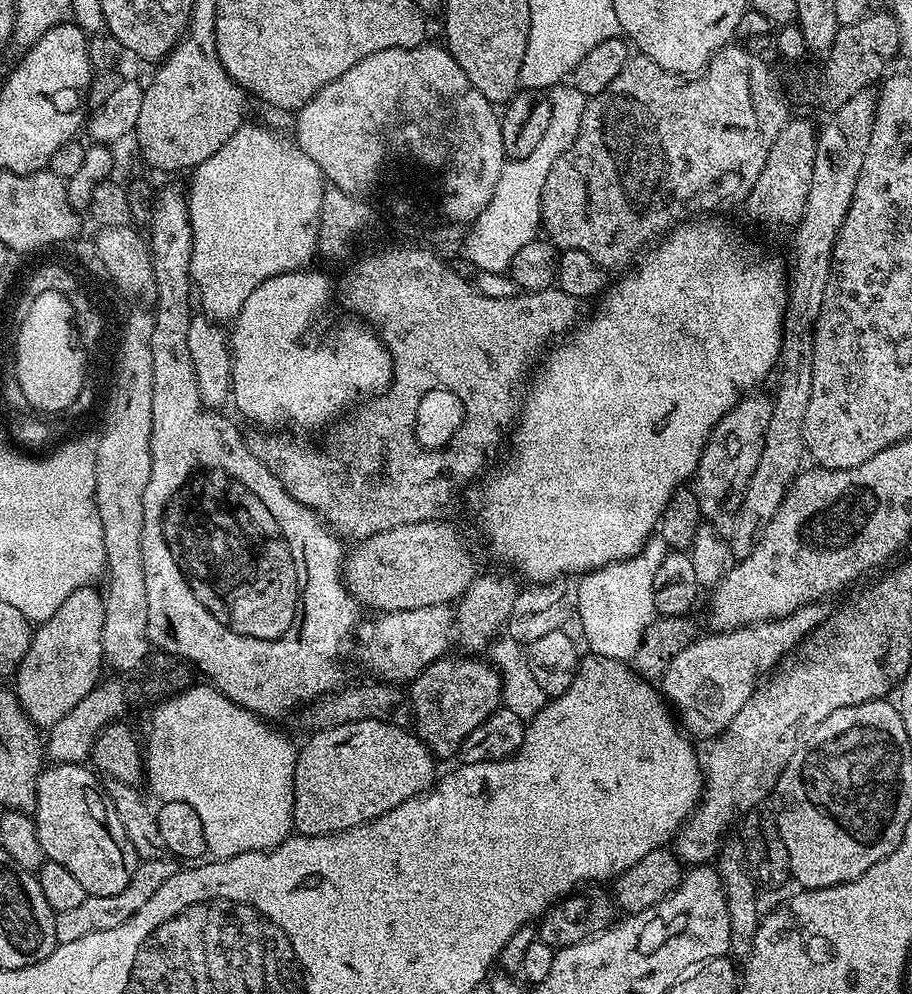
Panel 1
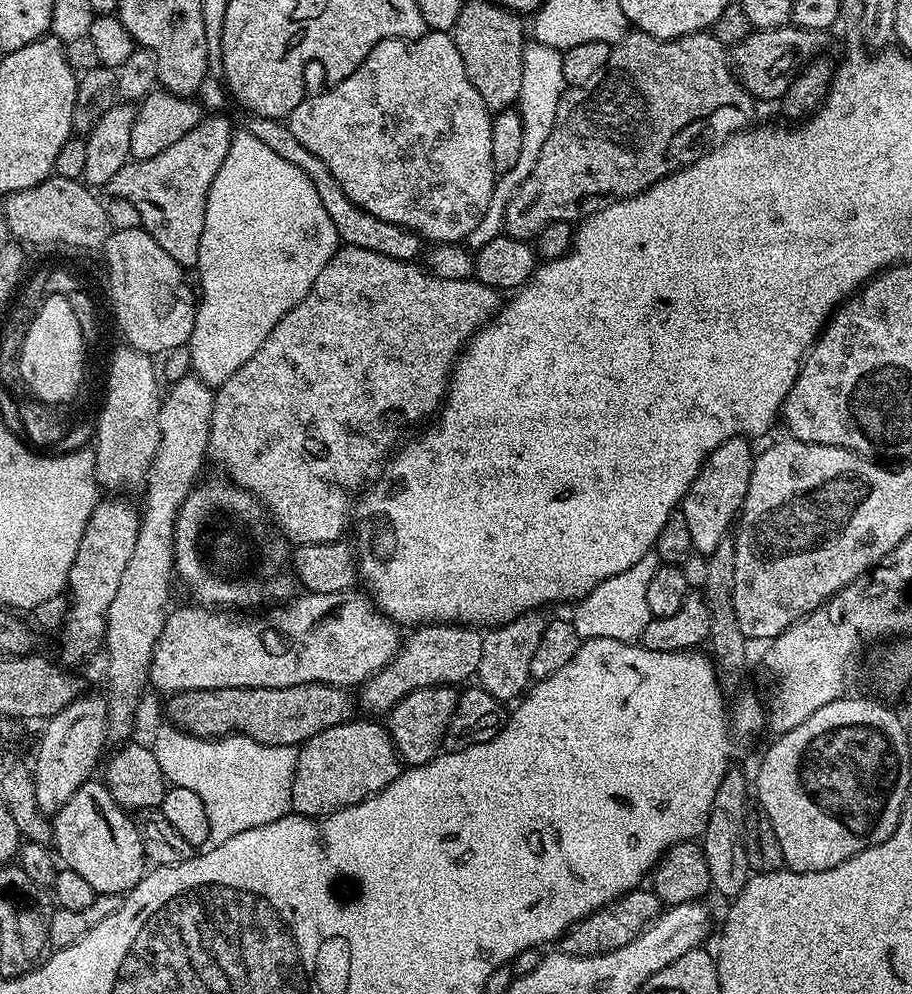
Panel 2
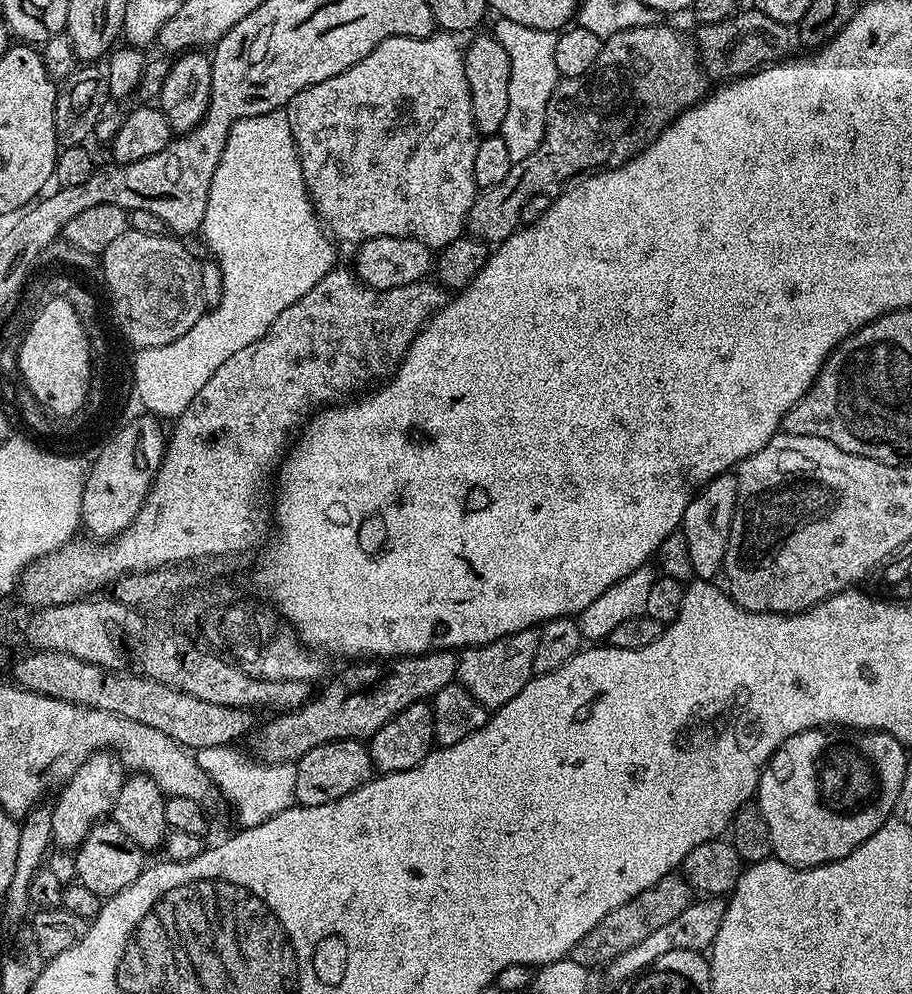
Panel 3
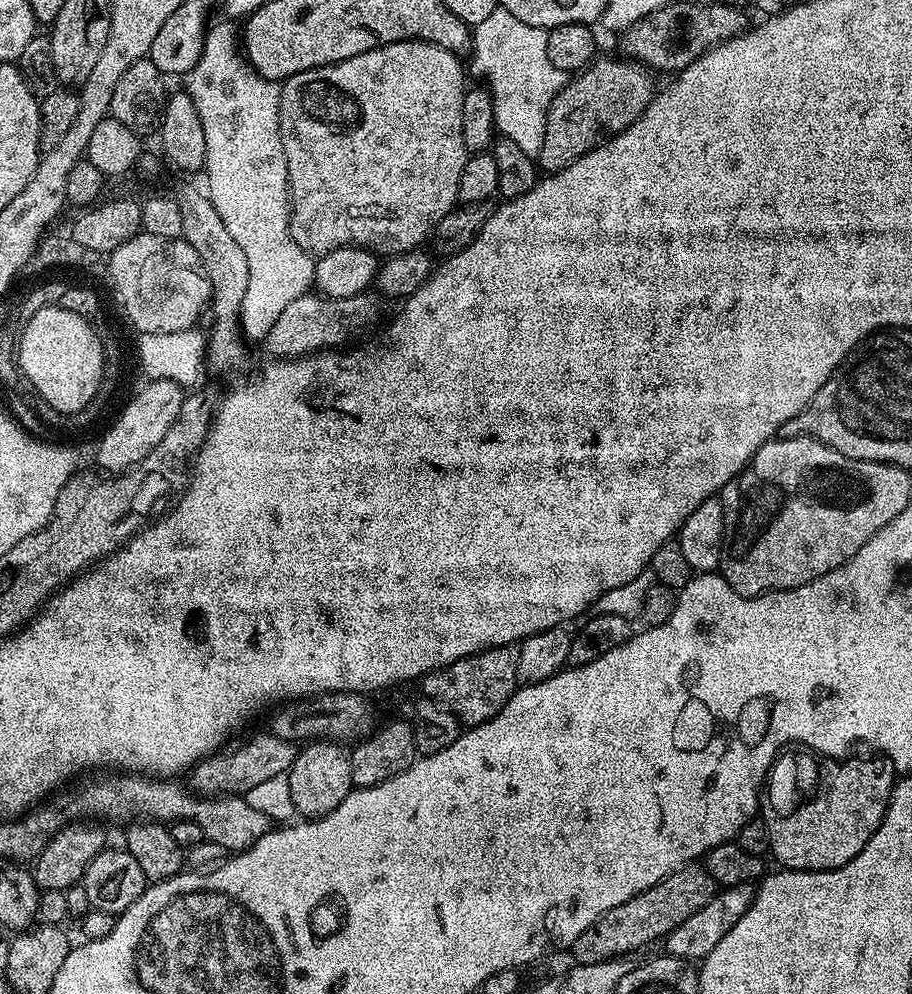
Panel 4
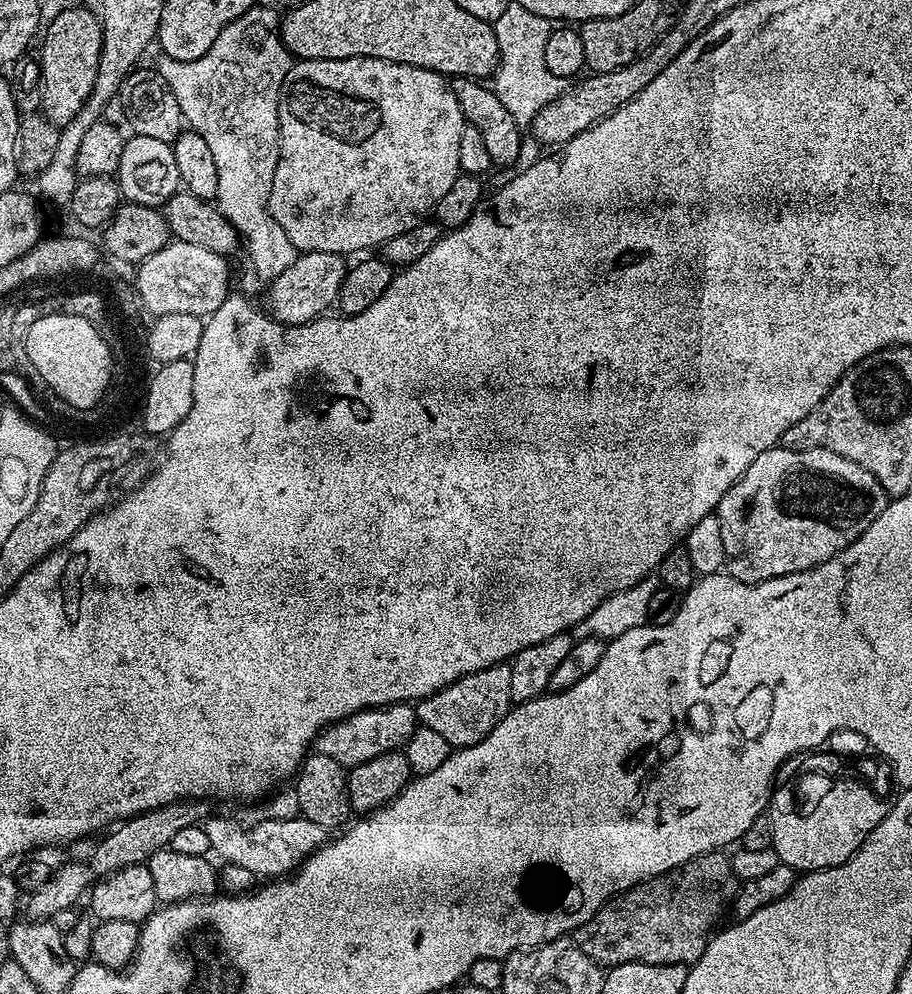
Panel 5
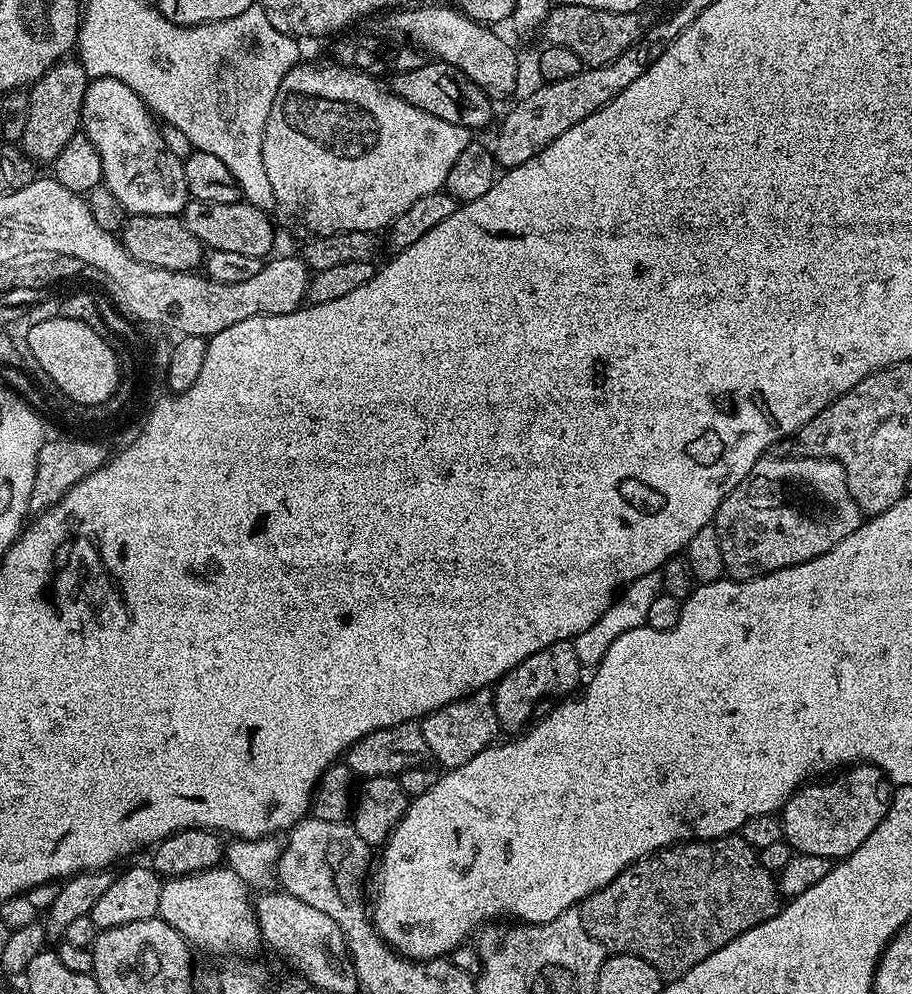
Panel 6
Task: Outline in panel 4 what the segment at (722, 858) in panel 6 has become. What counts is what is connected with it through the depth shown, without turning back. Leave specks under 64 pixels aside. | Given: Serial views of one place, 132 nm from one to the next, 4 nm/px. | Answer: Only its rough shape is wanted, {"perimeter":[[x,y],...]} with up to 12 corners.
{"perimeter":[[696,862],[606,910],[571,946],[576,964],[663,941],[718,885]]}

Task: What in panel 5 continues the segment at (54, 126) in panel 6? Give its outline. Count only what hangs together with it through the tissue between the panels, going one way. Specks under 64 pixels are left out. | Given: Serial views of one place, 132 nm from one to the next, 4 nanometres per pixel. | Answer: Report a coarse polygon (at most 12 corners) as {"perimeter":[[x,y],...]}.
{"perimeter":[[64,8],[40,44],[44,117],[63,126],[98,78],[104,26]]}

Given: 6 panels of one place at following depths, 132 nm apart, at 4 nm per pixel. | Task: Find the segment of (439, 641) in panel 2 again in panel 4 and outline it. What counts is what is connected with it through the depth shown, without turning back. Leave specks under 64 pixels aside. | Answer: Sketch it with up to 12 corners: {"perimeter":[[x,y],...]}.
{"perimeter":[[264,730],[199,760],[198,796],[244,796],[292,769],[298,748]]}

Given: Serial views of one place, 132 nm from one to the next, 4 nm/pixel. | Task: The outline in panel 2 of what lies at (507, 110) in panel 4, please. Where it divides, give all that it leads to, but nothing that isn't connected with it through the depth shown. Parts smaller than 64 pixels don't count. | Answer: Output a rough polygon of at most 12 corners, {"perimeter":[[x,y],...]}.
{"perimeter":[[528,42],[522,54],[522,155],[496,181],[466,241],[504,232],[504,211],[534,170],[566,85],[563,51]]}

